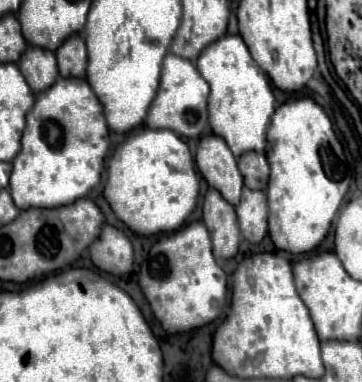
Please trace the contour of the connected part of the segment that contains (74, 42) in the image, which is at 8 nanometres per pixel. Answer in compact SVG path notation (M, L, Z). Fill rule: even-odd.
M73 34L59 46L55 52L57 64L59 64L59 74L63 78L85 78L85 68L87 68L87 52L85 52L85 42L81 34Z

